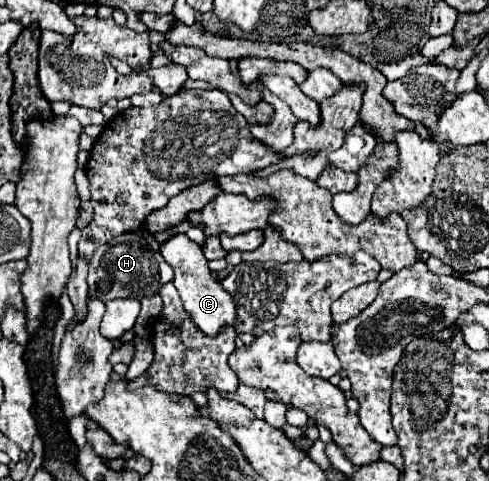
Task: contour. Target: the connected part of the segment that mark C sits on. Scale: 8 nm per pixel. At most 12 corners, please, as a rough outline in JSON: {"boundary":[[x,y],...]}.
{"boundary":[[176,234],[160,252],[204,336],[236,324],[202,248]]}

